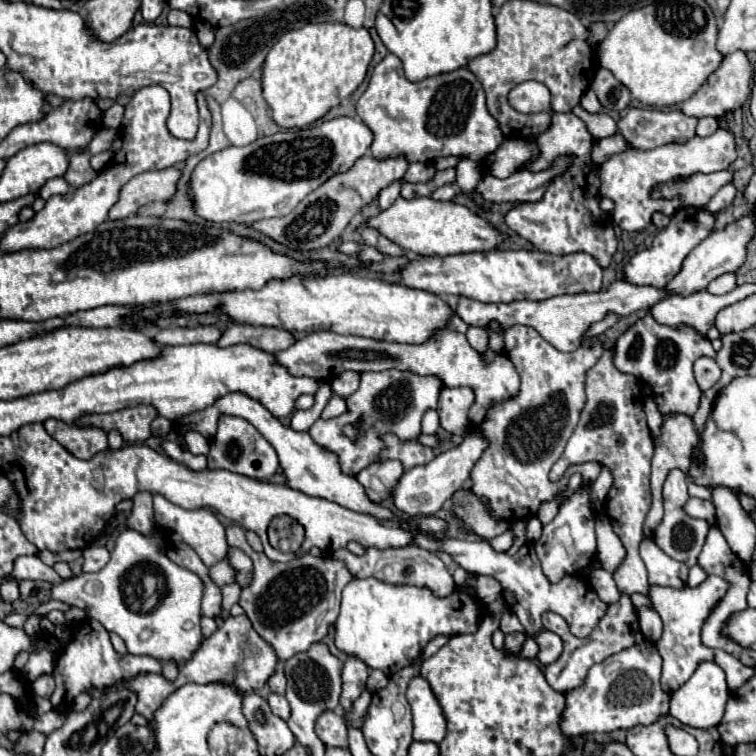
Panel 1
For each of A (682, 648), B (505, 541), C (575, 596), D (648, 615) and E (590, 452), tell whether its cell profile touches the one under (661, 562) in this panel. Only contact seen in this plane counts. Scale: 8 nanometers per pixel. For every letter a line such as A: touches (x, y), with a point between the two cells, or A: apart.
A: touches (668, 586)
B: apart
C: apart
D: apart
E: touches (644, 562)

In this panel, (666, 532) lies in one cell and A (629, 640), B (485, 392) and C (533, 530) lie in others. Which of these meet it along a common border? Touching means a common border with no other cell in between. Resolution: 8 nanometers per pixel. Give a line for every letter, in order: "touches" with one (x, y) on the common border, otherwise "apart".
A: apart
B: apart
C: apart

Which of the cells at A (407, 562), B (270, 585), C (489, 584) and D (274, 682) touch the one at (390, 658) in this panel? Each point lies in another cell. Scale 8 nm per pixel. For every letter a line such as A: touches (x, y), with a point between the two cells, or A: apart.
A: touches (407, 585)
B: touches (339, 601)
C: touches (480, 601)
D: apart

